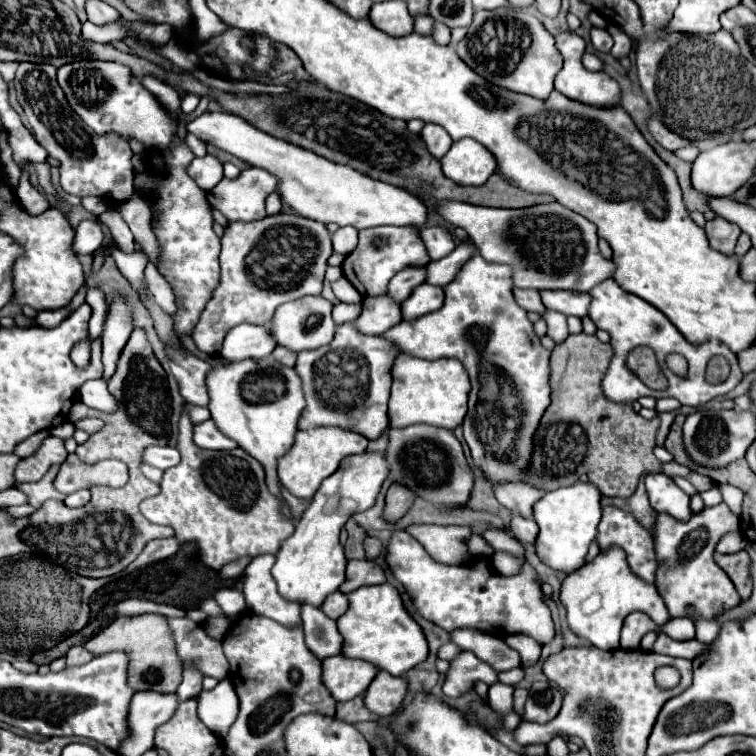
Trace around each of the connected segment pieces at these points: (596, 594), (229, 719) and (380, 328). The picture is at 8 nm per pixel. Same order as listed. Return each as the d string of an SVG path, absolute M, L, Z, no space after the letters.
M620 548L600 552L592 564L568 574L560 586L560 600L566 608L570 630L576 636L588 640L592 646L608 652L620 648L620 630L628 614L636 610L646 612L658 626L664 626L670 620L668 608L656 586L638 580L630 572L630 566L626 564L626 554L622 554Z
M228 678L220 680L214 690L200 692L198 696L198 716L218 738L226 736L228 728L238 718L238 712L238 694Z
M388 294L364 296L362 304L364 304L362 316L358 316L358 320L354 322L360 332L378 336L402 320L400 304L394 298L390 298Z

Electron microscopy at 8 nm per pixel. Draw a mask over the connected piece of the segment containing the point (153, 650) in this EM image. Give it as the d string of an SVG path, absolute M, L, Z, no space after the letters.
M140 614L140 616L118 616L108 628L100 634L92 636L86 644L94 656L122 650L130 656L128 664L128 678L134 690L156 690L156 692L174 692L182 682L182 668L184 662L176 654L176 644L172 630L168 626L168 618L160 614Z

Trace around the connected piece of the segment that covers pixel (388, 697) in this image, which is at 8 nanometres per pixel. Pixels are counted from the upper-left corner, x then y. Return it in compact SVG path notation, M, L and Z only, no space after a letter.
M380 670L378 676L366 690L366 708L382 718L390 716L402 704L408 692L406 678L396 678L386 670Z

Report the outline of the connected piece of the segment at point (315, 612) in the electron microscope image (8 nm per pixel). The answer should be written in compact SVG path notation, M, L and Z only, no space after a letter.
M302 606L302 620L304 620L304 636L308 648L324 660L326 656L336 656L342 652L344 638L338 632L336 620L328 618L322 610Z

